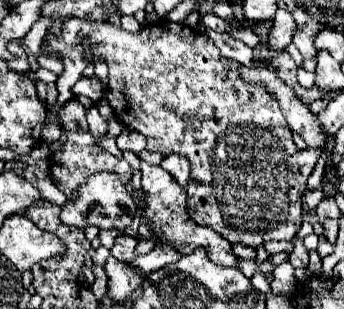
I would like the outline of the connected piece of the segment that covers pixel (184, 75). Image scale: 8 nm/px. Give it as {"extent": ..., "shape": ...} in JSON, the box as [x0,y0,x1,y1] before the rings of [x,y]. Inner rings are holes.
{"extent":[44,18,328,246],"shape":[[[70,18],[66,20],[66,24],[62,26],[62,34],[58,36],[46,36],[44,42],[50,44],[50,48],[54,48],[54,52],[60,52],[62,54],[62,64],[64,64],[64,72],[58,76],[56,80],[56,86],[58,86],[58,100],[54,104],[54,112],[58,112],[58,108],[74,98],[72,94],[72,86],[81,78],[81,72],[90,64],[90,60],[94,62],[98,56],[106,62],[110,74],[108,74],[108,88],[106,88],[106,98],[110,102],[110,106],[114,108],[116,116],[120,118],[120,122],[124,122],[128,128],[134,128],[136,132],[144,134],[146,140],[148,140],[148,146],[146,150],[150,152],[160,152],[164,156],[168,154],[182,154],[190,160],[190,166],[192,166],[192,172],[190,172],[190,182],[186,186],[188,190],[188,214],[190,218],[196,222],[196,224],[204,224],[204,226],[212,226],[216,232],[220,232],[220,236],[224,236],[228,242],[242,242],[246,246],[260,246],[268,240],[292,240],[302,224],[302,196],[306,194],[306,180],[310,176],[310,172],[314,170],[318,158],[326,152],[328,146],[320,146],[320,148],[296,148],[294,140],[292,140],[292,132],[290,128],[286,126],[284,122],[284,116],[278,108],[278,102],[274,100],[274,96],[270,96],[270,92],[266,92],[262,86],[252,86],[252,84],[244,84],[242,80],[238,80],[238,62],[234,60],[228,60],[220,54],[220,50],[212,44],[212,40],[208,40],[204,34],[192,30],[190,26],[186,24],[174,24],[174,22],[158,22],[158,24],[150,24],[150,26],[142,26],[136,34],[130,34],[122,28],[116,28],[108,22],[88,22],[88,20],[78,20],[78,18]],[[82,40],[90,40],[88,42],[88,52],[84,50],[82,46]]]}

